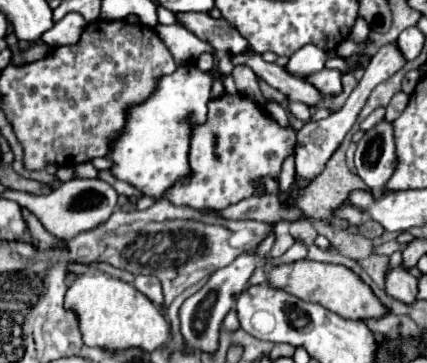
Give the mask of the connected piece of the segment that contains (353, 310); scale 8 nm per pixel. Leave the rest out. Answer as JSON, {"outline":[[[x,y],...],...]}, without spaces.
{"outline":[[[298,260],[292,264],[274,266],[268,270],[266,282],[272,288],[280,288],[292,296],[298,296],[306,302],[316,302],[328,308],[330,312],[340,314],[348,320],[364,320],[364,318],[378,318],[388,314],[388,310],[378,302],[378,298],[372,294],[372,290],[348,268],[338,264],[322,264],[312,260]]]}

